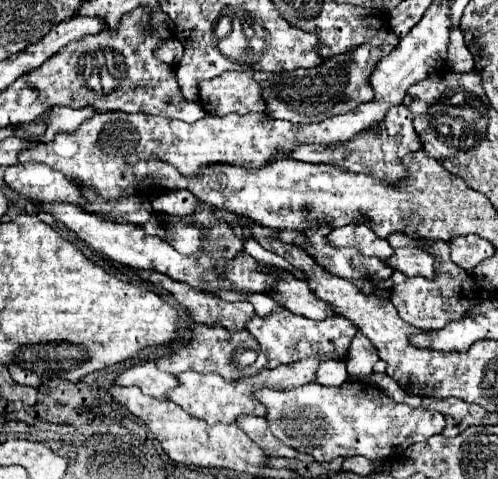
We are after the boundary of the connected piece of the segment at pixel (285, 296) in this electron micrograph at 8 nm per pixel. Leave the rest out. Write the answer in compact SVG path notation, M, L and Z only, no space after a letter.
M276 268L274 272L278 272L278 276L282 276L282 284L278 284L278 288L274 288L274 292L270 292L268 296L274 298L280 306L288 308L290 312L294 312L298 316L306 316L312 320L324 320L324 318L336 314L334 308L330 308L326 302L318 300L310 292L306 280L300 280L282 268Z

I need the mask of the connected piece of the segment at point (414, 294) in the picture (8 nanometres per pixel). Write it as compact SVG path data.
M426 240L426 246L430 248L424 248L424 250L430 256L434 256L434 280L412 276L406 282L396 284L392 288L390 300L402 320L422 330L430 330L430 328L434 330L434 328L444 328L450 320L460 320L462 316L466 316L466 312L470 312L470 308L474 308L474 304L480 304L482 298L474 288L472 276L464 268L452 264L448 242Z

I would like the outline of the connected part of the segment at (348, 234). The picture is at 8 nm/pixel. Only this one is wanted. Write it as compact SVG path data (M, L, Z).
M348 224L342 228L336 228L328 240L336 246L354 246L358 248L362 254L366 256L376 256L380 260L386 260L392 256L392 248L388 244L388 240L378 238L370 228L366 228L366 224Z

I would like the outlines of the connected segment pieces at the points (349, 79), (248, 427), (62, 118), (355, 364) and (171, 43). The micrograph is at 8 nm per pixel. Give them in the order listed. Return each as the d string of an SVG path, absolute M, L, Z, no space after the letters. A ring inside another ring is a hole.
M364 44L356 50L350 50L340 56L328 58L324 64L316 68L298 68L292 72L280 72L272 82L262 82L262 98L266 100L266 114L274 120L288 120L294 124L312 124L318 120L326 120L336 114L352 112L358 104L370 102L374 92L368 84L370 72L374 72L378 60L390 50L390 44L374 46Z
M240 416L236 424L250 436L252 442L256 442L264 450L266 456L284 456L284 458L298 458L298 460L312 462L312 456L288 448L280 440L276 440L268 428L268 422L262 416Z
M56 106L50 110L50 120L46 120L46 132L42 134L42 142L54 140L58 132L74 132L86 118L94 116L96 110L86 106L86 108L64 108Z
M358 330L358 334L354 336L350 344L350 354L346 356L346 360L348 360L346 368L349 376L356 376L359 381L363 381L373 372L379 356L374 344L366 336L362 336L362 332Z
M164 40L162 46L156 50L156 56L166 64L176 66L182 58L182 44L178 40Z

